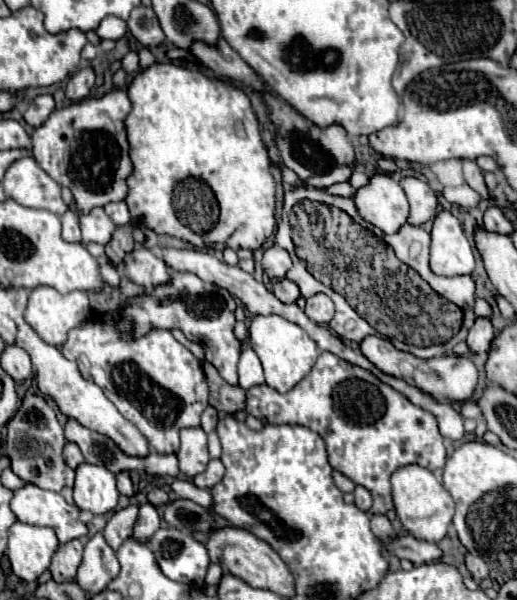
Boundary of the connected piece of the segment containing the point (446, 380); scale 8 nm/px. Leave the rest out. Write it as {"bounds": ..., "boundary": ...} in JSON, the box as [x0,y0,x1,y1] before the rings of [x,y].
{"bounds":[361,336,477,402],"boundary":[[[367,336],[361,342],[361,352],[379,368],[385,370],[385,374],[391,374],[395,378],[401,378],[405,382],[413,382],[413,386],[421,386],[421,390],[433,394],[437,400],[449,400],[449,402],[465,402],[473,396],[473,390],[477,386],[477,368],[469,358],[463,356],[439,356],[421,360],[409,352],[397,350],[387,338],[379,336]]]}

